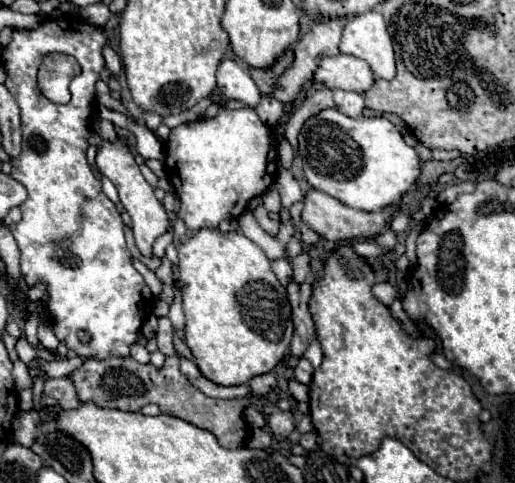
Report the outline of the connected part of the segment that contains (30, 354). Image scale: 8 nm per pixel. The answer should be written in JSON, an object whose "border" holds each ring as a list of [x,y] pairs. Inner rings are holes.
{"border":[[[18,339],[18,345],[16,345],[16,351],[18,351],[18,355],[20,355],[20,361],[32,361],[36,355],[38,355],[38,351],[26,341],[26,339]]]}

